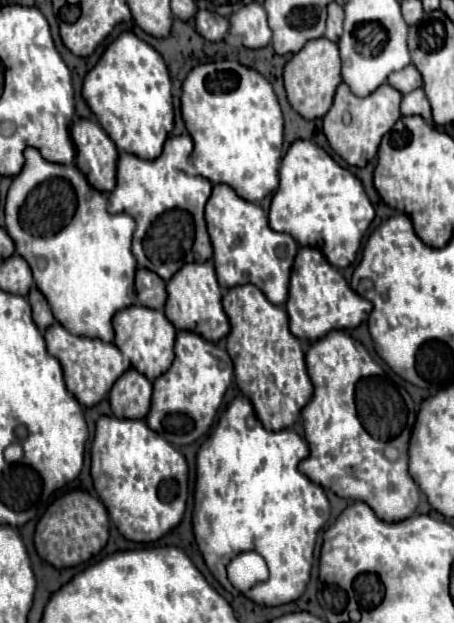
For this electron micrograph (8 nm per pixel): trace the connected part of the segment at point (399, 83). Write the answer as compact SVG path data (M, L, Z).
M408 65L408 67L404 67L402 71L390 73L386 83L392 85L392 87L394 87L396 91L400 91L400 93L408 93L408 91L414 91L416 87L422 87L420 73L416 71L414 65Z

